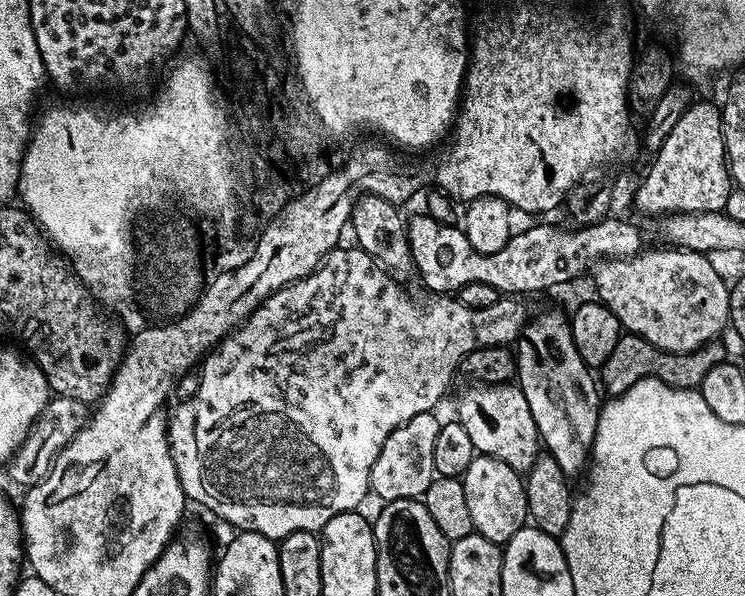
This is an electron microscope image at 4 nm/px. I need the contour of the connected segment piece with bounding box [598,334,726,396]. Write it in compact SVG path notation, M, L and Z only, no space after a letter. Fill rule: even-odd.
M624 334L621 335L618 346L610 350L610 358L606 358L606 362L599 365L598 380L603 391L608 391L612 396L622 395L626 390L630 390L630 386L634 386L634 382L647 376L658 378L675 388L699 389L702 378L706 378L706 374L710 374L714 366L725 363L725 360L724 348L720 342L704 344L693 352L664 352L640 336Z

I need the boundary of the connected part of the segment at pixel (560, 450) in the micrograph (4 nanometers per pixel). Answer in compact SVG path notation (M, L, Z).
M546 312L529 319L524 331L520 333L514 344L516 358L516 375L518 387L526 394L526 402L530 402L530 414L534 414L534 426L538 426L540 443L543 451L562 466L569 474L583 473L590 459L594 434L598 426L598 418L602 407L602 396L598 391L598 380L590 373L589 365L578 354L572 337L572 326L567 315L560 312Z

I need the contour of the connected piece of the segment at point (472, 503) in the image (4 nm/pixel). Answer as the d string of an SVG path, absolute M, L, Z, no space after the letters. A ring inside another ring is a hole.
M476 455L462 477L466 490L466 507L470 509L470 522L476 533L490 542L507 545L518 530L529 523L526 490L521 473L515 472L498 458Z

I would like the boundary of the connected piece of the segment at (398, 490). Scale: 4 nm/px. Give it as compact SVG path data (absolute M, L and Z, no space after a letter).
M435 411L423 412L410 422L398 426L386 438L374 466L370 470L368 483L371 495L381 496L381 501L389 500L415 500L423 497L424 491L436 476L434 466L434 438L440 433L441 417L436 417Z

